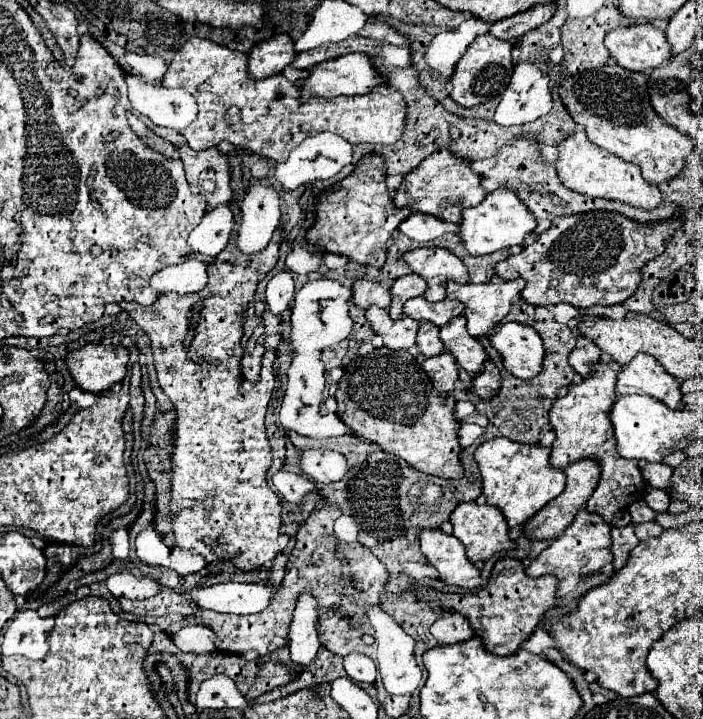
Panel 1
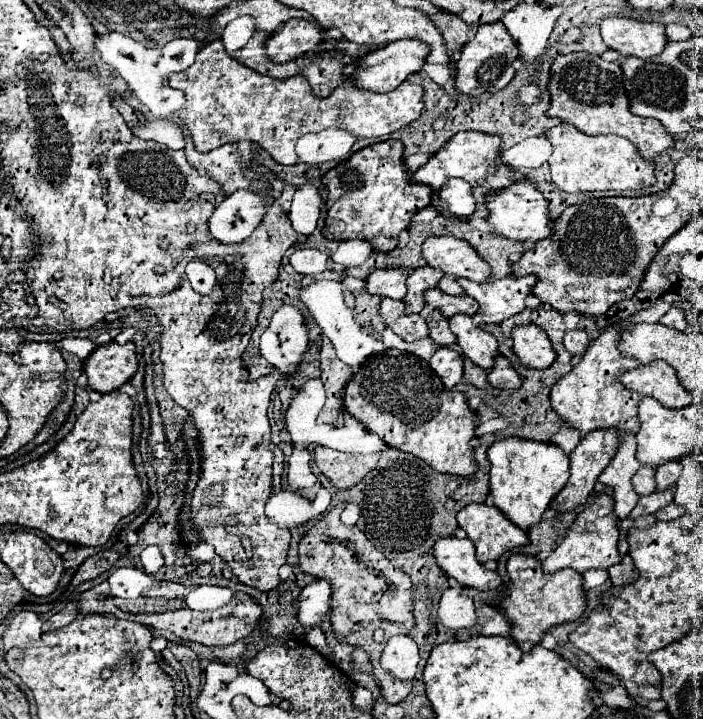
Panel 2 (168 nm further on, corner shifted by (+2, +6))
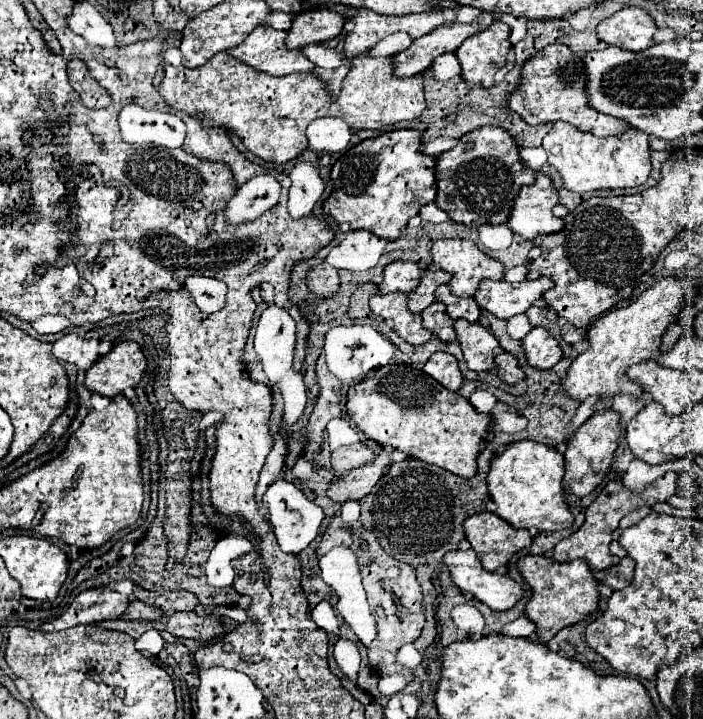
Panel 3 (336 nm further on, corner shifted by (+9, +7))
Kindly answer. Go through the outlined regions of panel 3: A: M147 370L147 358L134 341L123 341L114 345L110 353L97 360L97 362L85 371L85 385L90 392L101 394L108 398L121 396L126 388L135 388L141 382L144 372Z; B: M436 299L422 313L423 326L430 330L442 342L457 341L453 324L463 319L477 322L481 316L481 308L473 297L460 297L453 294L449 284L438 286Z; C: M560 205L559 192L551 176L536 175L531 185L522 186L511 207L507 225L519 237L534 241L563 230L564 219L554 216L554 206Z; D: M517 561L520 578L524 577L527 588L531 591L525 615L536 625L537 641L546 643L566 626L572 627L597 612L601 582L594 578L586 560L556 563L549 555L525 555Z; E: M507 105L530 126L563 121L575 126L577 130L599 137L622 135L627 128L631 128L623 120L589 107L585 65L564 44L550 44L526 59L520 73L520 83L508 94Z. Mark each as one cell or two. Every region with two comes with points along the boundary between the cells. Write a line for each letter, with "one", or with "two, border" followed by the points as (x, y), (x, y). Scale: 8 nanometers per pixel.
A: one
B: two, border (437, 301), (439, 300), (445, 305), (447, 313), (454, 320)
C: one
D: one
E: one

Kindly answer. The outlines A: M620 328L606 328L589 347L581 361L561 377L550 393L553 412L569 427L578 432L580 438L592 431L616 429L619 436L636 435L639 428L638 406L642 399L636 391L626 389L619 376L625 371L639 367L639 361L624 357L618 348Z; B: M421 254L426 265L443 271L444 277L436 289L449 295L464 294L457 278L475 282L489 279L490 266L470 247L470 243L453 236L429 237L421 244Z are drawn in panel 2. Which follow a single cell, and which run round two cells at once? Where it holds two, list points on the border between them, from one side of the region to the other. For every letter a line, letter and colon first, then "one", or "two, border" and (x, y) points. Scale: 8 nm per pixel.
A: one
B: one

